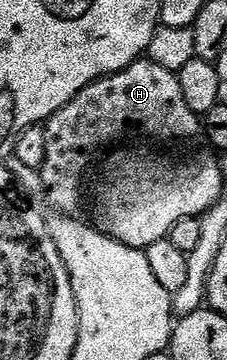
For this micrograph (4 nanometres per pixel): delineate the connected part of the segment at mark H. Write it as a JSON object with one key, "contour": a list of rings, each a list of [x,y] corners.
{"contour":[[[145,56],[82,88],[82,92],[78,92],[78,96],[74,96],[70,104],[58,108],[58,112],[48,117],[43,127],[46,132],[46,160],[39,170],[42,194],[48,197],[53,211],[72,216],[77,213],[80,197],[84,194],[84,173],[99,150],[104,150],[111,142],[120,142],[131,134],[141,134],[144,138],[161,138],[164,142],[172,142],[175,138],[192,138],[201,133],[202,118],[201,115],[190,112],[190,107],[186,105],[179,73],[170,68],[162,68],[162,64],[154,64],[151,58]]]}

